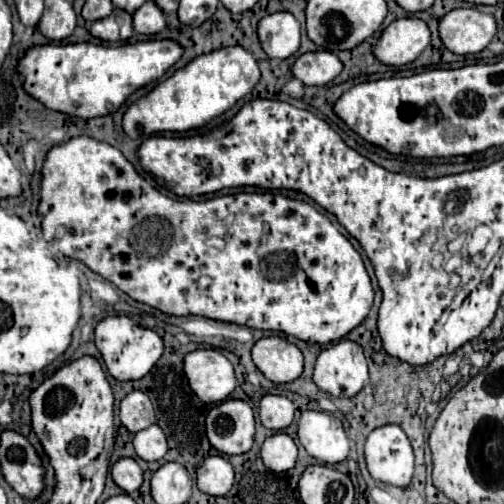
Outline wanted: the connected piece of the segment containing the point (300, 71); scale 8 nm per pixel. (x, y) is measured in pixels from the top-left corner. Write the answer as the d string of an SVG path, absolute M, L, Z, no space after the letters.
M329 50L303 54L293 66L293 76L299 78L305 86L325 86L341 72L343 62L337 58L335 52Z

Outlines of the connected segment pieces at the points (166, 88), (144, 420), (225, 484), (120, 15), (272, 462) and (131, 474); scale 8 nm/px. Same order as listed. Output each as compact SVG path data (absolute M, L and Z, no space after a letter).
M241 46L197 56L185 68L177 70L171 78L129 106L123 116L123 130L129 138L143 138L159 132L187 132L191 128L201 128L249 94L259 78L261 72L255 56Z
M131 392L123 398L119 408L119 418L129 432L139 432L149 428L155 422L155 408L153 402L145 392Z
M211 456L197 468L197 486L209 496L225 496L233 480L235 470L223 456Z
M115 8L107 18L97 20L91 24L89 34L93 38L99 40L107 40L107 42L119 42L119 40L127 40L133 34L133 22L131 22L131 14L125 10Z
M273 434L261 446L261 460L273 472L287 472L297 462L297 446L289 434Z
M121 458L113 466L111 476L113 476L115 484L119 488L123 488L125 492L129 492L129 494L139 490L141 484L143 484L143 470L141 470L141 466L133 458Z

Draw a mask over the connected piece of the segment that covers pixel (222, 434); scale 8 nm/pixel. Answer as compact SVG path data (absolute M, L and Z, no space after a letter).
M223 400L209 410L207 438L223 454L245 454L255 438L255 414L243 400Z

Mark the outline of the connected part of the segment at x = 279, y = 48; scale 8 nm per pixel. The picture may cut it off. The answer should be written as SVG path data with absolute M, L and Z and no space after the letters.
M275 12L261 18L257 34L269 58L285 60L301 46L301 24L291 12Z

